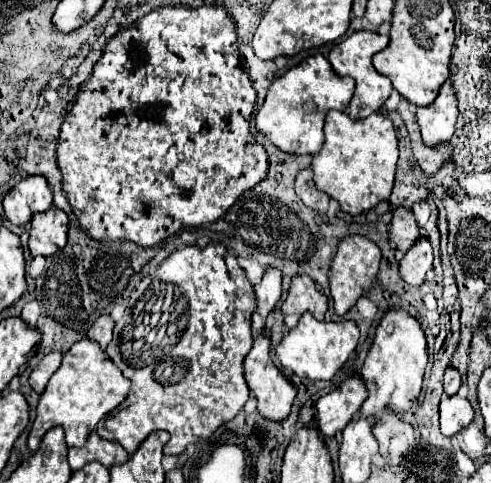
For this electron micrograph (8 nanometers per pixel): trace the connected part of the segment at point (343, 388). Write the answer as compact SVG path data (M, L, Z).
M359 376L347 378L339 388L317 400L315 422L325 438L333 438L335 432L343 430L351 418L359 412L367 398L367 388Z

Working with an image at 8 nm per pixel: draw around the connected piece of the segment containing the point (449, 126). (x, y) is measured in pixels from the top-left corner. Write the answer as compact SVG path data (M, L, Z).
M451 80L441 86L437 100L433 100L429 106L417 108L417 122L423 132L423 140L427 146L437 146L439 142L451 140L455 132L455 120L459 116L457 110L457 96Z

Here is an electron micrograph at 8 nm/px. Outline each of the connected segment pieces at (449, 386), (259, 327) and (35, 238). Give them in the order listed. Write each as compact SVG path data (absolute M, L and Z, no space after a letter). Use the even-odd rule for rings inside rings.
M449 366L449 368L445 370L445 378L443 378L443 390L445 390L445 394L447 394L447 396L457 394L459 386L461 386L461 374L459 374L455 368Z
M269 268L263 274L261 284L255 286L255 294L257 294L257 310L253 312L253 332L261 334L265 332L265 320L271 314L271 310L275 308L275 304L281 298L281 272L277 268Z
M59 208L37 212L29 226L29 252L31 256L51 256L67 242L69 218Z

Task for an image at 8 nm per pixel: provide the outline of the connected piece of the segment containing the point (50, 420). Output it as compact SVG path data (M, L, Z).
M93 340L75 342L69 352L63 354L63 362L59 370L51 376L41 400L37 404L37 416L31 426L27 448L35 452L39 442L47 430L53 426L61 426L65 430L67 446L83 446L87 436L95 430L97 422L117 408L129 392L129 380L121 374L121 370L109 360L109 356L97 346Z

